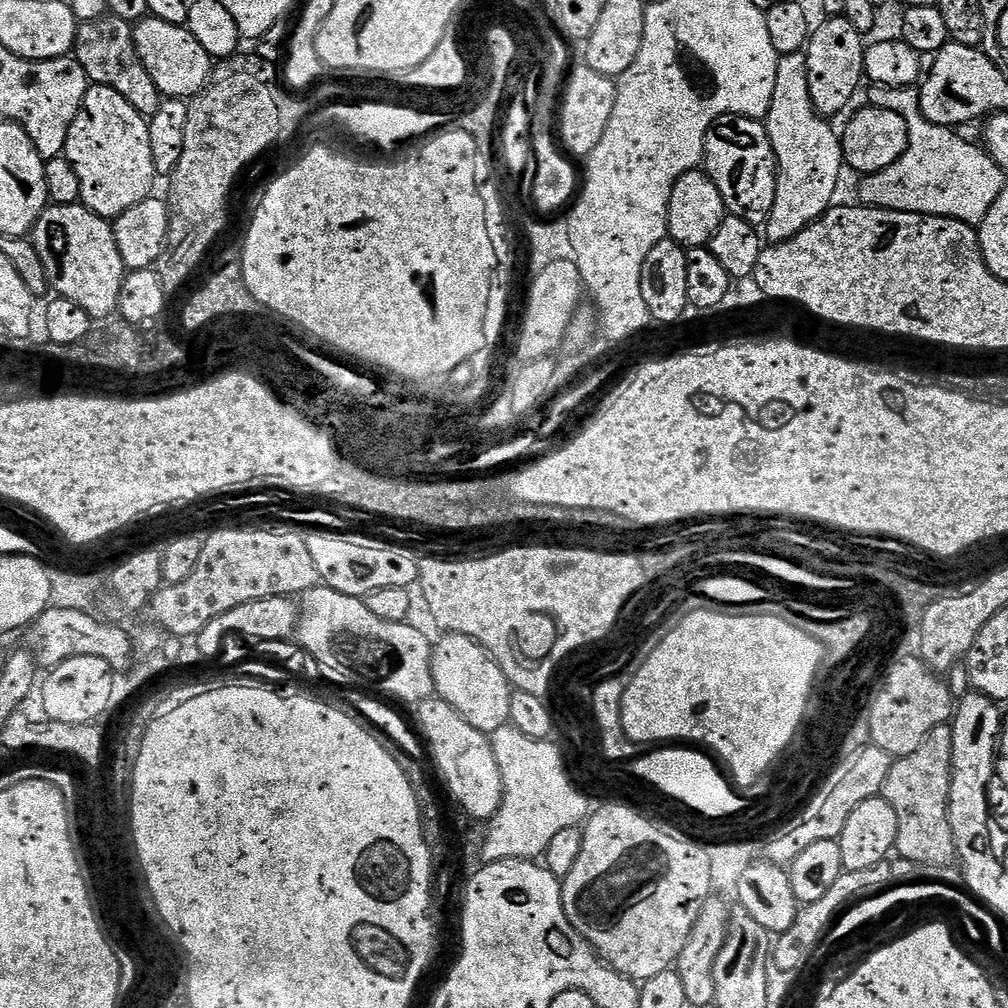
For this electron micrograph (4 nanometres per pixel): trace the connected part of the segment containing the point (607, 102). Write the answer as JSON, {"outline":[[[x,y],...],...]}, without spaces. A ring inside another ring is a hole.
{"outline":[[[583,62],[577,64],[576,69],[573,67],[567,73],[566,83],[562,88],[562,99],[558,105],[558,140],[569,157],[587,158],[594,146],[602,142],[610,114],[614,114],[616,80],[606,74],[598,74],[598,70],[589,68]]]}

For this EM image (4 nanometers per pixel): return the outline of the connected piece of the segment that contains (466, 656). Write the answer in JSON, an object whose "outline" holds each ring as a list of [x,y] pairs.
{"outline":[[[449,632],[441,637],[432,649],[435,695],[454,706],[454,710],[474,726],[474,730],[491,734],[505,727],[510,721],[510,698],[514,689],[498,662],[494,662],[490,653],[468,636]]]}

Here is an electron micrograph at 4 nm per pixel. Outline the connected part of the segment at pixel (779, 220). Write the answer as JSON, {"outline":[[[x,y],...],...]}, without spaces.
{"outline":[[[806,51],[791,52],[778,62],[778,79],[774,82],[774,98],[766,117],[768,137],[776,155],[776,193],[774,210],[766,225],[769,241],[792,240],[833,207],[836,187],[840,184],[840,168],[845,167],[841,137],[821,116],[810,98],[810,78]]]}

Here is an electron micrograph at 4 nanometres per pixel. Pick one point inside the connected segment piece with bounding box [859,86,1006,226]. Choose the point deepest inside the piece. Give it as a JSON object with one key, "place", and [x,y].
{"place":[938,175]}

